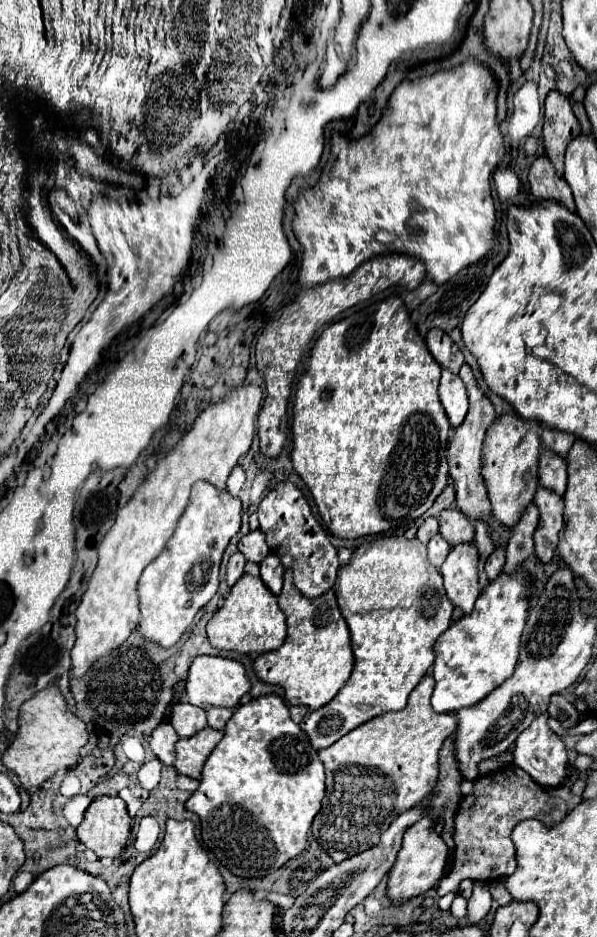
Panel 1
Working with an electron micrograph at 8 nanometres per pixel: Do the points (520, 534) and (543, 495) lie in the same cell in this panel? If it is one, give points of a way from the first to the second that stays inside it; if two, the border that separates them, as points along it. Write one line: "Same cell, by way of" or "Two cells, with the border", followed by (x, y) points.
Two cells, with the border (534, 502), (540, 511), (539, 524), (534, 534), (534, 553)

